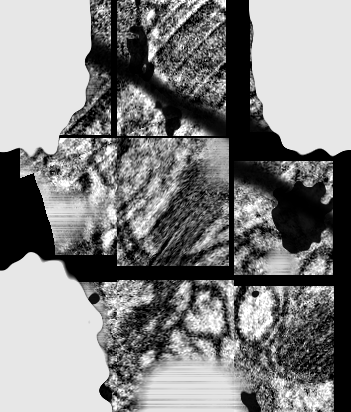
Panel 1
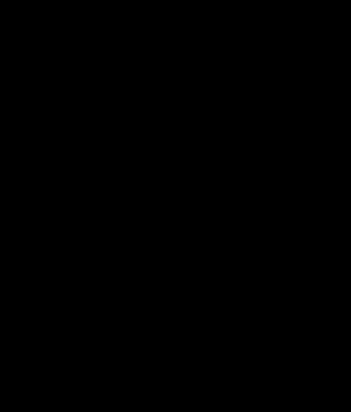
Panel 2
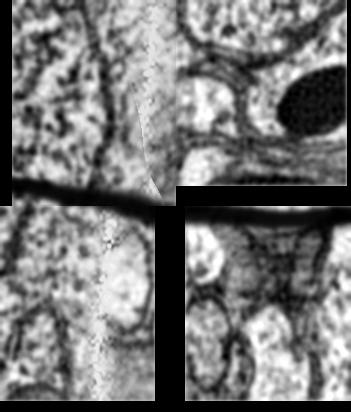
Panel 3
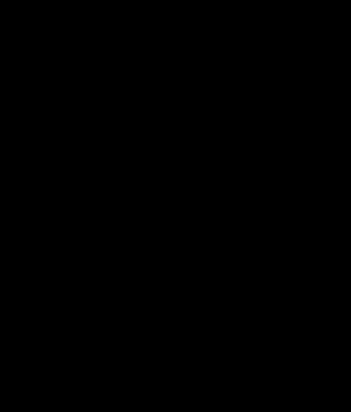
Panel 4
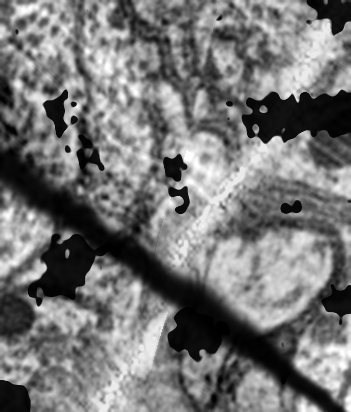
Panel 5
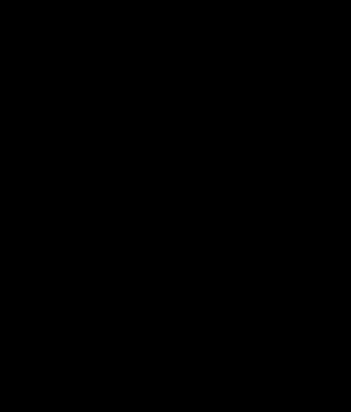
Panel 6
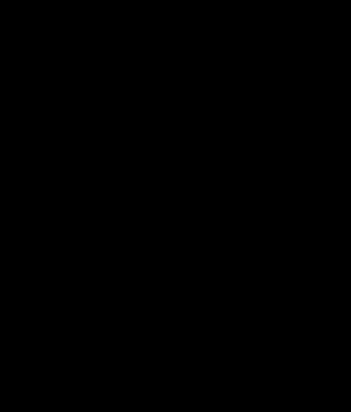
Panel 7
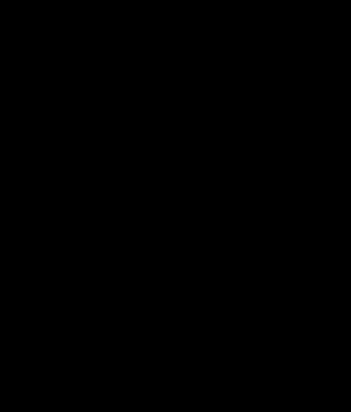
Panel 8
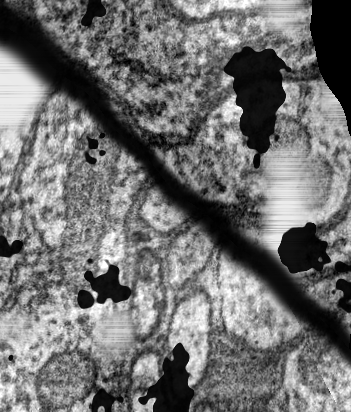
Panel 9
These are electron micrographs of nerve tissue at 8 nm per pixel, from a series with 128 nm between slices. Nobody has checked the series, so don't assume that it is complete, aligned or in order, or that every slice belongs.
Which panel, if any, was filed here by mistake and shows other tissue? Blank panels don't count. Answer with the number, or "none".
1

